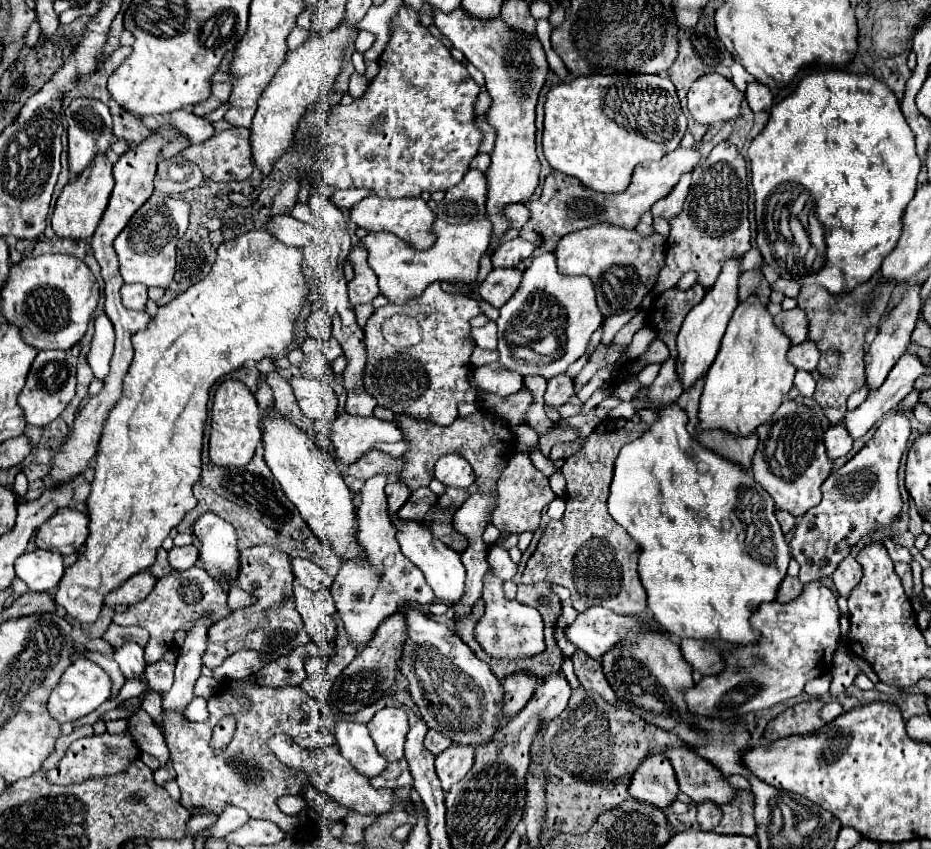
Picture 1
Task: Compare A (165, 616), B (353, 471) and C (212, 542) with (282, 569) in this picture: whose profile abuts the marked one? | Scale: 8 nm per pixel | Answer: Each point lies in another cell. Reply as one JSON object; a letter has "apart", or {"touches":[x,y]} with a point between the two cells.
{"A":{"touches":[223,618]},"B":"apart","C":{"touches":[238,567]}}

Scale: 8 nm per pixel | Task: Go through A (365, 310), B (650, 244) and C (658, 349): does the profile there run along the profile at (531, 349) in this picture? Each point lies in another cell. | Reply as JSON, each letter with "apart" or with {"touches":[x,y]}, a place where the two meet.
{"A":"apart","B":{"touches":[580,275]},"C":"apart"}

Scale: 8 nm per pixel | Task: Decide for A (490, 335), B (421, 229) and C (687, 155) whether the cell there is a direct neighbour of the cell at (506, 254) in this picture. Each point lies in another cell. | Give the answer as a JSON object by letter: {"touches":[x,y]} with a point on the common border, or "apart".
{"A":"apart","B":"apart","C":{"touches":[527,240]}}

